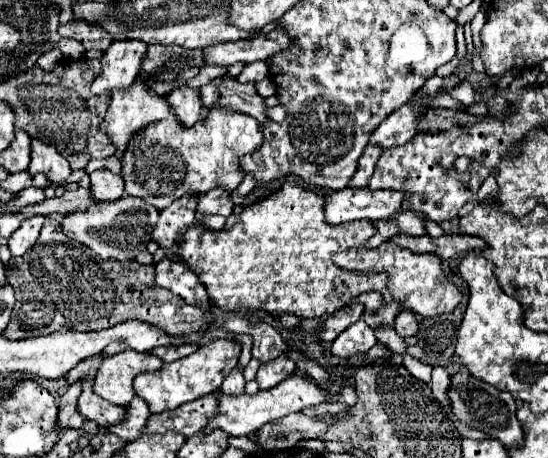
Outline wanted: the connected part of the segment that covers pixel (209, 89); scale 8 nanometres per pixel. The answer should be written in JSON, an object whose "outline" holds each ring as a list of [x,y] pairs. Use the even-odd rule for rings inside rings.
{"outline":[[[210,81],[210,83],[206,83],[206,85],[200,87],[198,93],[200,93],[200,97],[202,97],[202,105],[204,105],[204,107],[208,107],[208,109],[212,107],[212,101],[218,99],[218,93],[216,93],[216,91],[218,91],[218,85],[214,85],[214,81]]]}

